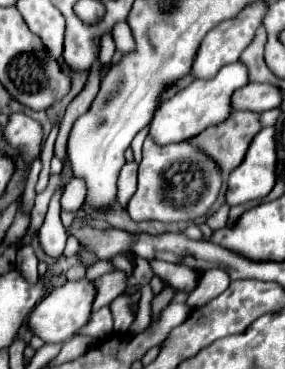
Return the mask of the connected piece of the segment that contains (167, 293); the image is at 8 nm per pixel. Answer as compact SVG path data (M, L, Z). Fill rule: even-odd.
M166 286L160 294L156 294L156 298L152 300L152 314L160 314L160 310L164 310L168 304L170 304L170 300L174 298L174 294L176 294L176 290L174 288L170 288L170 286Z

